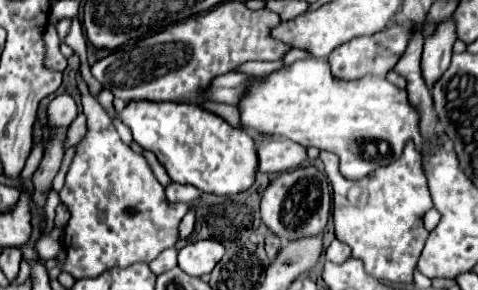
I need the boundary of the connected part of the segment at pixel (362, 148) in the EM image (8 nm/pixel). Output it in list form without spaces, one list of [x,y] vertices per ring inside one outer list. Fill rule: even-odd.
[[[320,58],[296,60],[268,76],[252,76],[238,102],[238,110],[242,112],[242,128],[278,134],[302,146],[336,154],[340,158],[340,172],[348,180],[360,180],[372,170],[390,164],[402,154],[408,140],[414,140],[418,150],[430,150],[430,144],[420,136],[418,112],[410,106],[406,90],[398,90],[386,78],[372,74],[358,80],[338,80],[332,76],[330,64]]]

